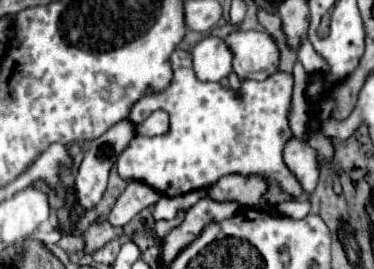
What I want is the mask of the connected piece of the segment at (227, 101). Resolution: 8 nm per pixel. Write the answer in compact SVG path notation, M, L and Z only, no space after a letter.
M175 49L171 55L171 65L175 71L171 85L163 93L145 95L141 101L137 101L137 105L133 105L129 113L131 125L139 127L155 109L163 109L169 113L171 129L167 135L161 135L161 137L145 137L141 133L135 133L129 145L123 149L123 153L117 159L119 175L123 179L139 179L167 197L177 197L195 189L207 189L221 175L257 173L257 175L269 177L271 181L279 183L289 195L297 197L303 189L297 183L297 179L289 173L281 157L283 143L291 137L291 131L287 125L287 109L291 101L293 77L287 73L273 73L267 81L243 81L239 93L235 93L231 89L223 89L219 83L201 83L193 71L189 51Z

